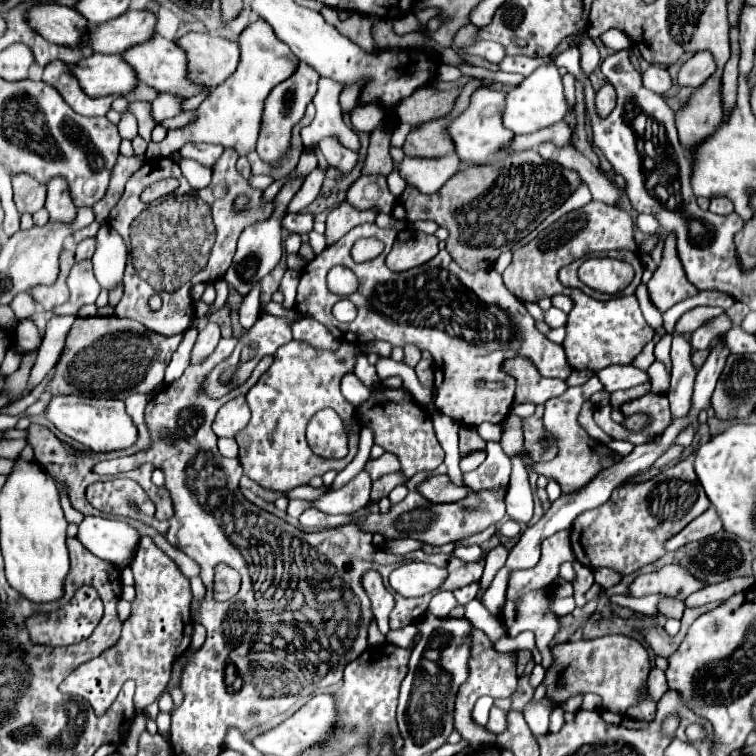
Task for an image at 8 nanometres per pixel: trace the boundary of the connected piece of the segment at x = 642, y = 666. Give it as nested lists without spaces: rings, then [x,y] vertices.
[[[606,635],[592,641],[568,641],[552,647],[552,665],[548,667],[542,685],[546,687],[546,699],[552,705],[562,705],[576,695],[596,693],[602,697],[602,709],[624,715],[648,695],[650,669],[652,659],[640,641],[626,635]]]

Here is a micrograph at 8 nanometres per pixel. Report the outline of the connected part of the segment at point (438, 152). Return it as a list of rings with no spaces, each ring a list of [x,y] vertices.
[[[450,113],[450,117],[442,117],[430,123],[424,123],[420,127],[414,127],[404,143],[404,153],[408,157],[420,157],[420,159],[436,159],[442,155],[450,155],[454,151],[454,141],[448,133],[448,123],[456,117],[456,113]]]

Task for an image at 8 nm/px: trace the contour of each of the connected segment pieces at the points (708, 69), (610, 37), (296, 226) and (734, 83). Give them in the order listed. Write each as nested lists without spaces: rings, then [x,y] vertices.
[[[698,51],[692,59],[688,59],[680,73],[678,73],[678,83],[684,87],[700,87],[706,83],[710,75],[716,73],[716,63],[710,51]]]
[[[608,29],[602,37],[606,47],[612,47],[614,51],[620,51],[620,49],[628,49],[632,45],[630,37],[624,33],[624,31],[618,31],[618,29]]]
[[[290,213],[284,217],[282,221],[282,227],[288,231],[288,233],[310,233],[312,231],[312,215],[310,213]]]
[[[730,57],[730,61],[724,65],[722,75],[722,109],[726,119],[736,107],[736,93],[738,93],[738,57]]]

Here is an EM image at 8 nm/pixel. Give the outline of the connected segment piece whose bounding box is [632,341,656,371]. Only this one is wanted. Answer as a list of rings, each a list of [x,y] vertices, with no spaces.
[[[653,341],[648,342],[640,354],[638,354],[632,362],[632,365],[647,371],[649,366],[656,360],[654,355],[655,343]]]

